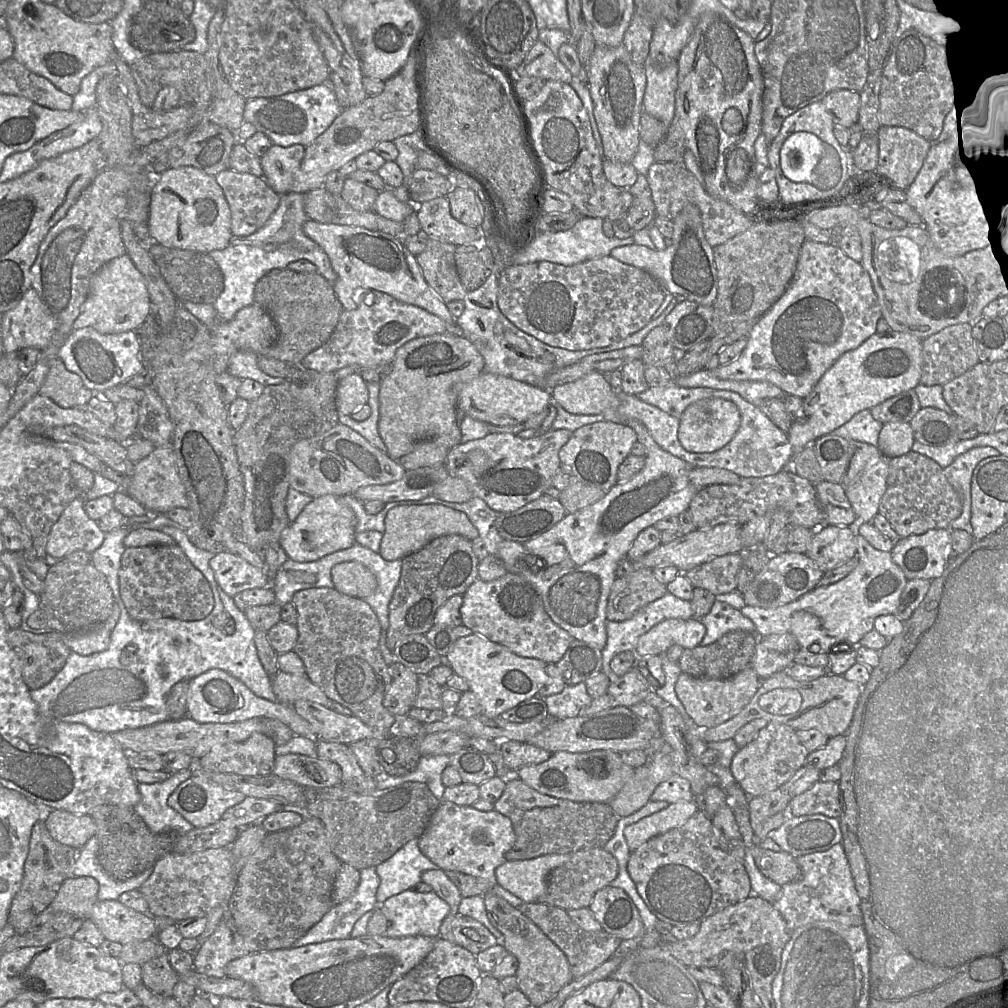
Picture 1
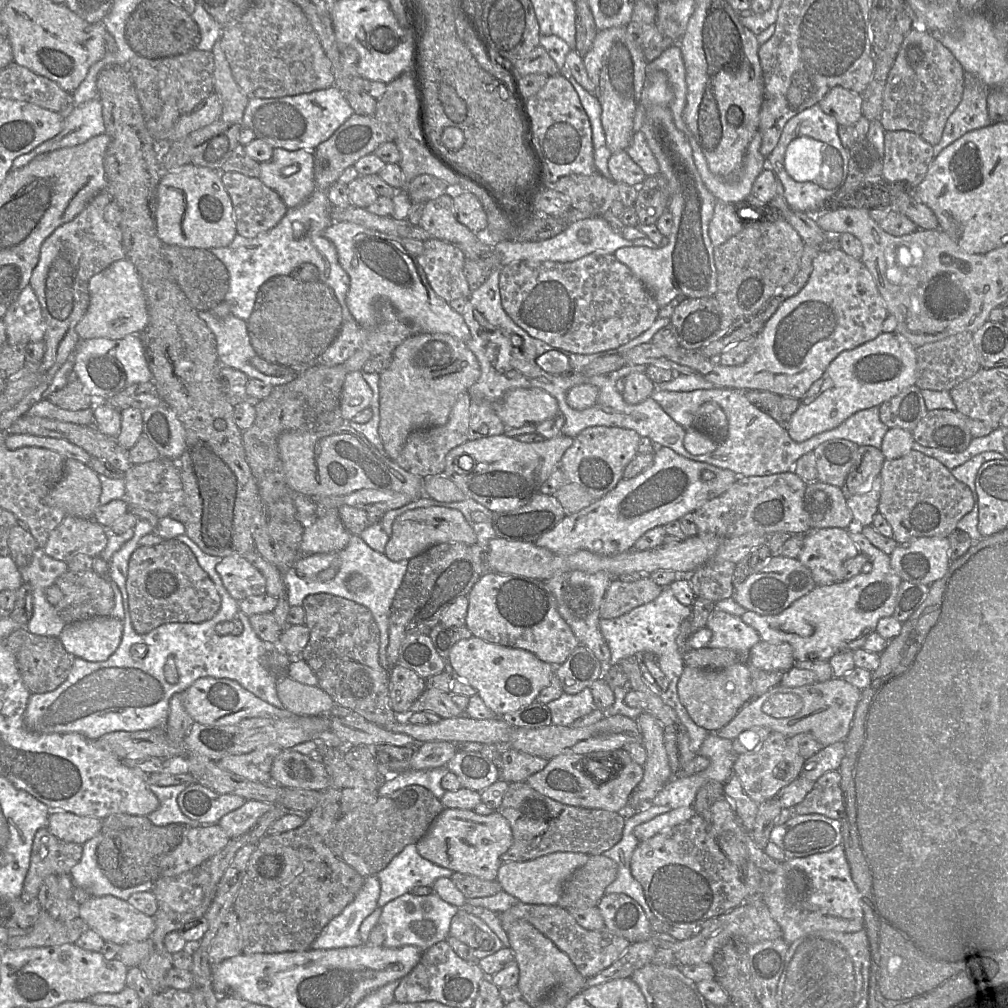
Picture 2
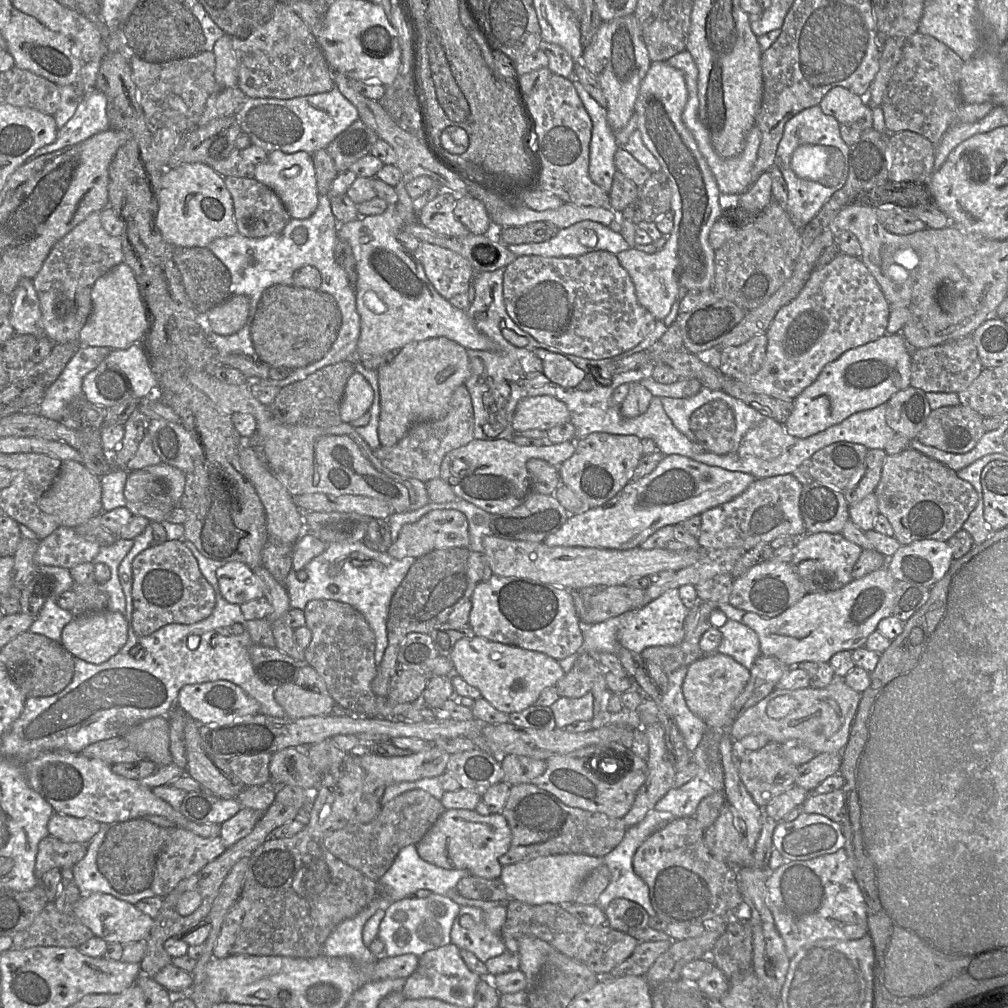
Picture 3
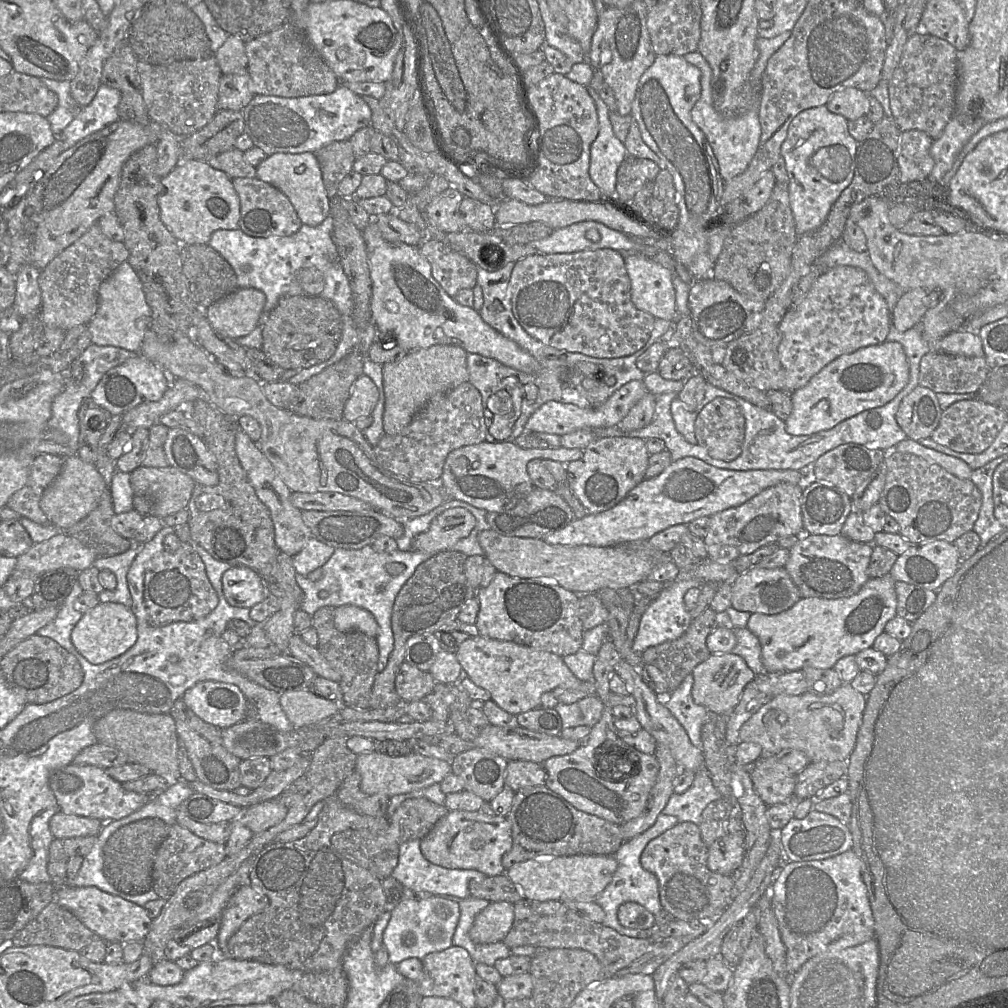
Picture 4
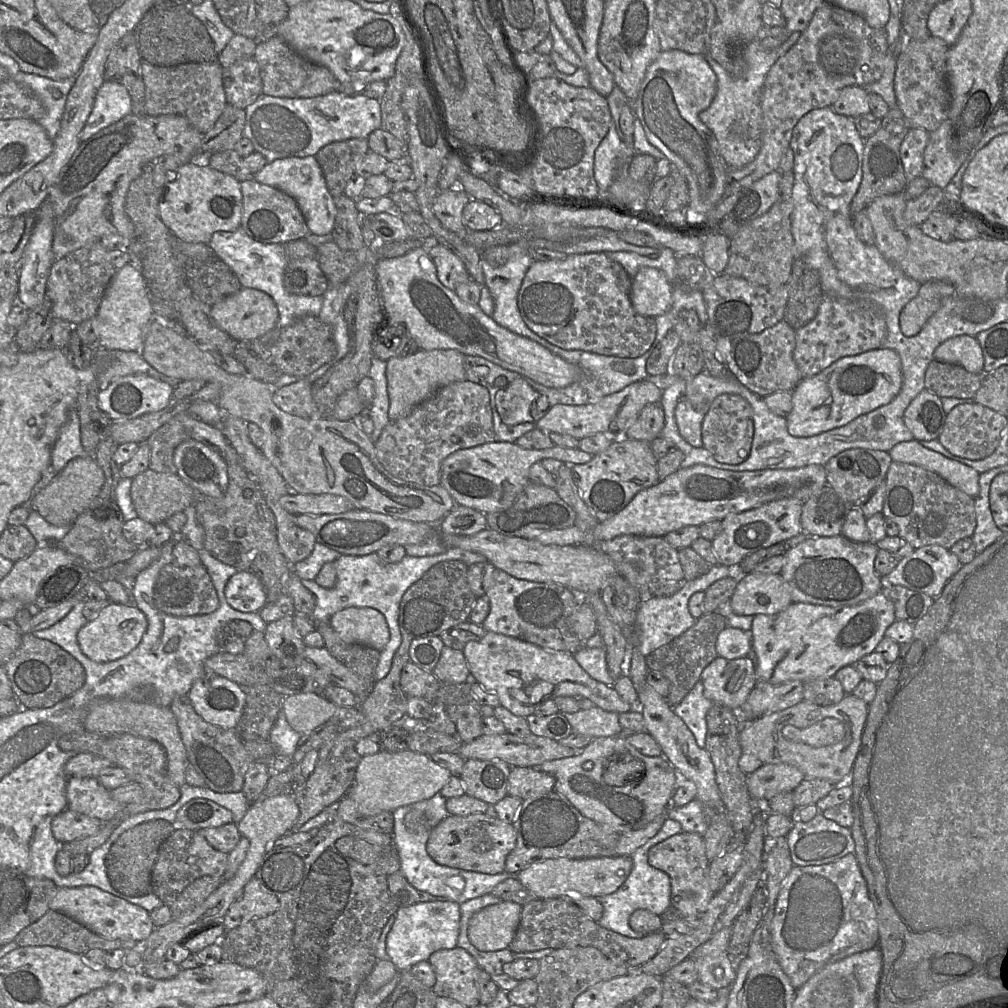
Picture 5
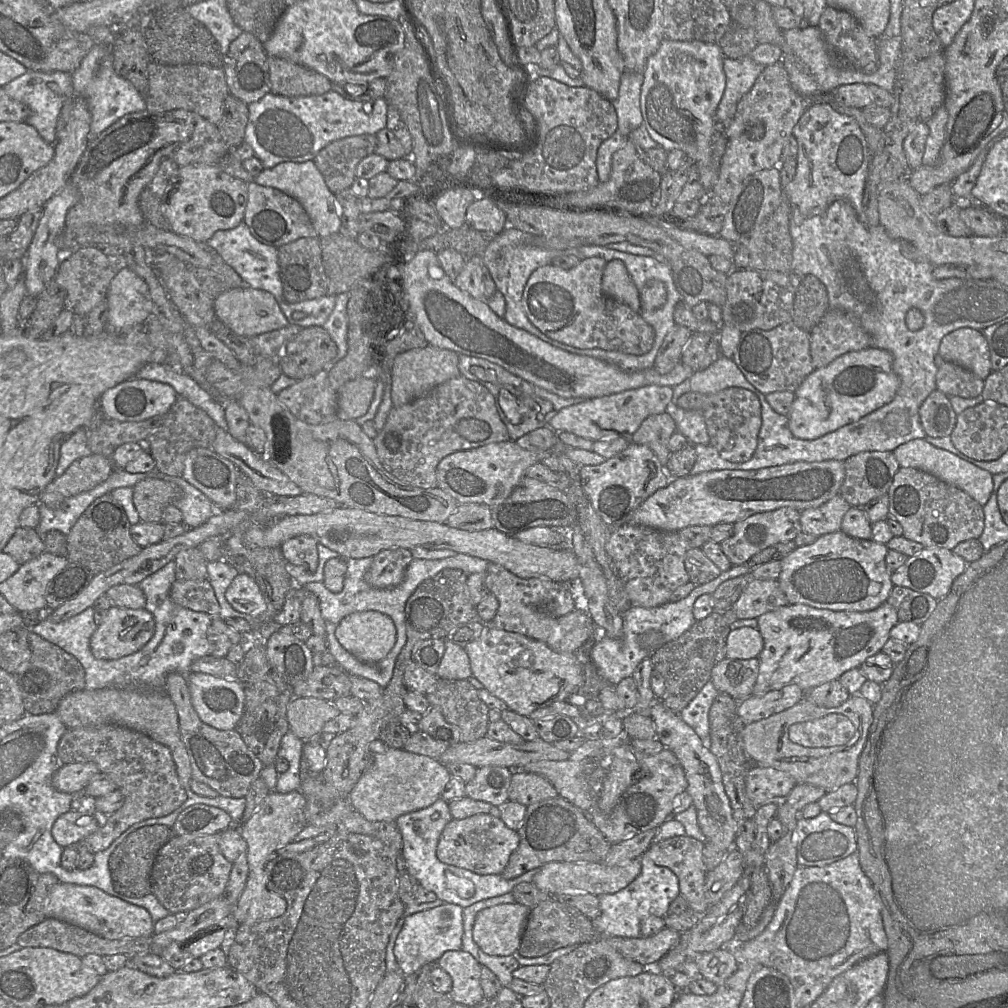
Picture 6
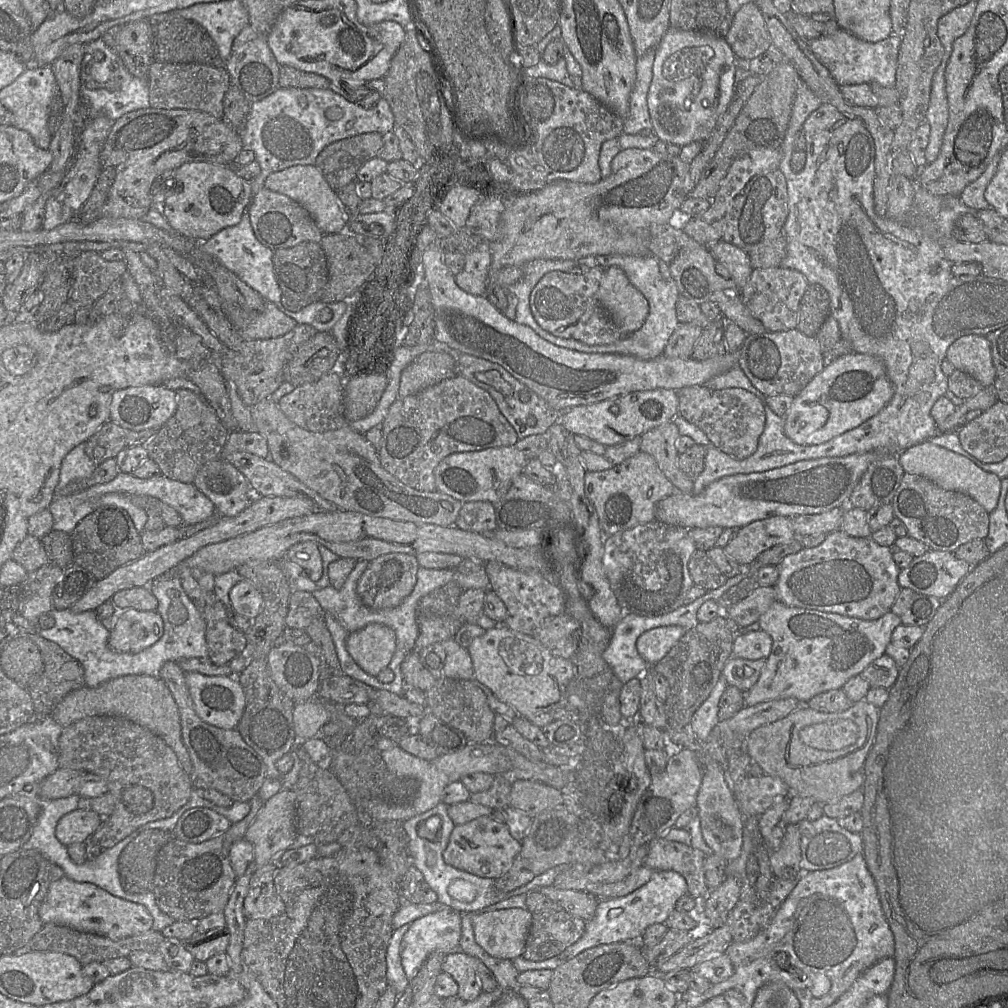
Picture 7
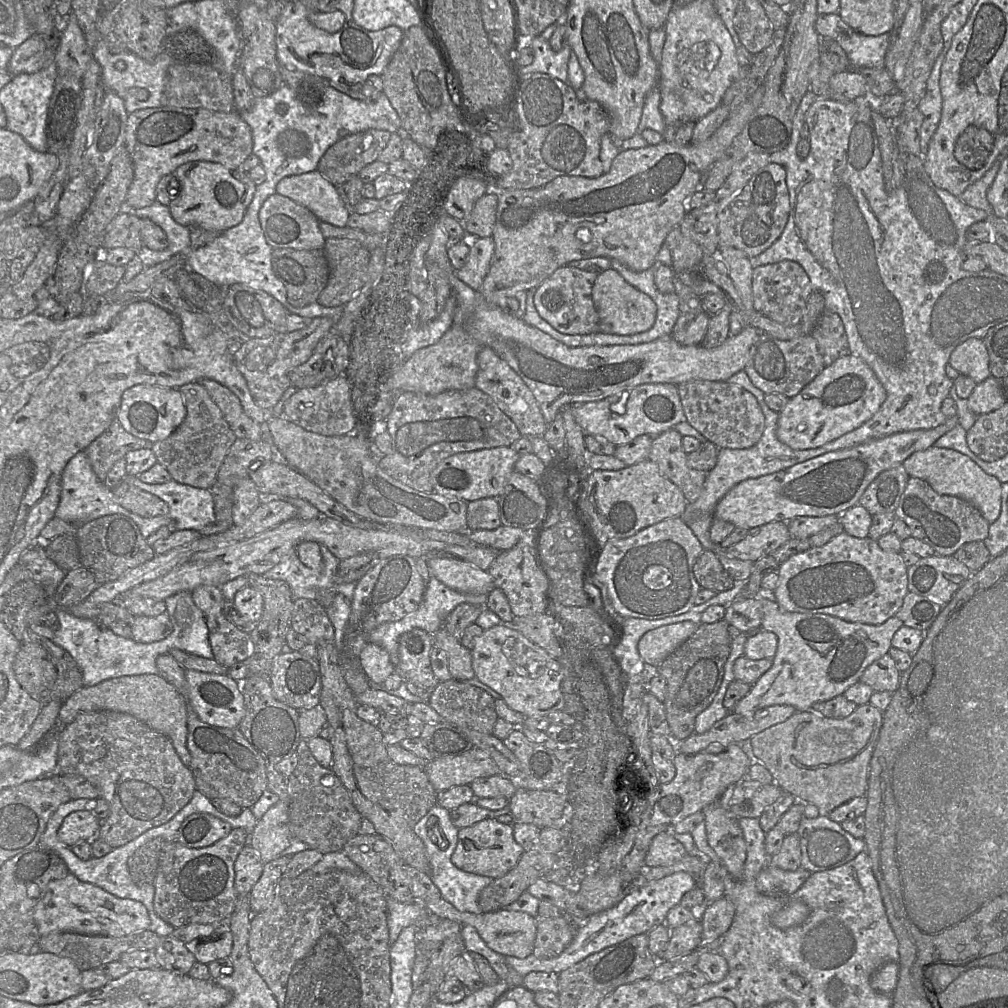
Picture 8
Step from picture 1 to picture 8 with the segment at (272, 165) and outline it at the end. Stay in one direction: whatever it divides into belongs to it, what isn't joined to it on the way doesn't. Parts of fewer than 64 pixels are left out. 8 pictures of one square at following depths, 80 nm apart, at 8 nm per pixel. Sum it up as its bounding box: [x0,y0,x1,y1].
[276,170,352,226]

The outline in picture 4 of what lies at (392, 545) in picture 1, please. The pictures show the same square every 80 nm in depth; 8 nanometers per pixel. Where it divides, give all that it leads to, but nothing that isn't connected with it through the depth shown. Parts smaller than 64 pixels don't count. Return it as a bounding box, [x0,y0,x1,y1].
[412,507,476,553]

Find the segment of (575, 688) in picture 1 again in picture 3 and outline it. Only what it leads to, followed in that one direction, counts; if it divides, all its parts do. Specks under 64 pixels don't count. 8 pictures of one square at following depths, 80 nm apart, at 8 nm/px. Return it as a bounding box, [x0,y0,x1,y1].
[550,691,594,728]

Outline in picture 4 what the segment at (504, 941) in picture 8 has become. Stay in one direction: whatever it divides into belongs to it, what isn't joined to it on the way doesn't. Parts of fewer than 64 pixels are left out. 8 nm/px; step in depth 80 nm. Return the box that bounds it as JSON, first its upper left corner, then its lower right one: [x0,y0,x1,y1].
[470,902,514,943]

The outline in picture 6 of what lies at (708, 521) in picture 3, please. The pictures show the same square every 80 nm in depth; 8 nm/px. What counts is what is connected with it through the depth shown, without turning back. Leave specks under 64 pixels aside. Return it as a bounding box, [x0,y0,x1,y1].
[720,507,801,565]

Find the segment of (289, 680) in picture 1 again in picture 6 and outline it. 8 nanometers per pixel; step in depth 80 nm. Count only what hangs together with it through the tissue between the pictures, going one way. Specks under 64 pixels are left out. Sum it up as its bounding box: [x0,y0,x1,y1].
[287,696,339,742]

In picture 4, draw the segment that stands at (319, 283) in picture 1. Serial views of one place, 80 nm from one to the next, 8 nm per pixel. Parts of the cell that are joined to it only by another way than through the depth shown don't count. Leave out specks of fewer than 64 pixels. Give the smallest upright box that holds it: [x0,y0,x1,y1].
[262,295,343,370]

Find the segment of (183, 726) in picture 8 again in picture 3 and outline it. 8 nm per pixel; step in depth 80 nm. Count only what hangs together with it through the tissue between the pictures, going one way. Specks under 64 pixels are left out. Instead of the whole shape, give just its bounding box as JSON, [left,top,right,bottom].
[122,716,173,767]

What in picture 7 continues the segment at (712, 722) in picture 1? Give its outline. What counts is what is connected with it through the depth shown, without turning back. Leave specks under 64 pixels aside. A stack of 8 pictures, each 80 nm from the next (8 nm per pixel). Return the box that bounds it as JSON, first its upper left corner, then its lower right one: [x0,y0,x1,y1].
[721,657,766,693]

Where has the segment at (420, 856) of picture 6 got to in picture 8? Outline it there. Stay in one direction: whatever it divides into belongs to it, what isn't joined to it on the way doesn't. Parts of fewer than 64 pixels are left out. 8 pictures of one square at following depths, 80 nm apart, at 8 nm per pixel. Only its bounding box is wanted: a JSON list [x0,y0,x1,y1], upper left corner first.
[414,805,493,914]

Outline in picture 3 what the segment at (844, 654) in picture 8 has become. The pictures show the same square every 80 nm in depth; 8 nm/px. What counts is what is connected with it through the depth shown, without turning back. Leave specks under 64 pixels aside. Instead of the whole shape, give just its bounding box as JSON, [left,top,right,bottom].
[741,565,895,667]

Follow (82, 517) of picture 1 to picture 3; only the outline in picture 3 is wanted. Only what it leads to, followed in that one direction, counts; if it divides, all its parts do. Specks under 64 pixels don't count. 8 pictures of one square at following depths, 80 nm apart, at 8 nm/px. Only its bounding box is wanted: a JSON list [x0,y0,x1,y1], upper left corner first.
[35,526,101,569]

